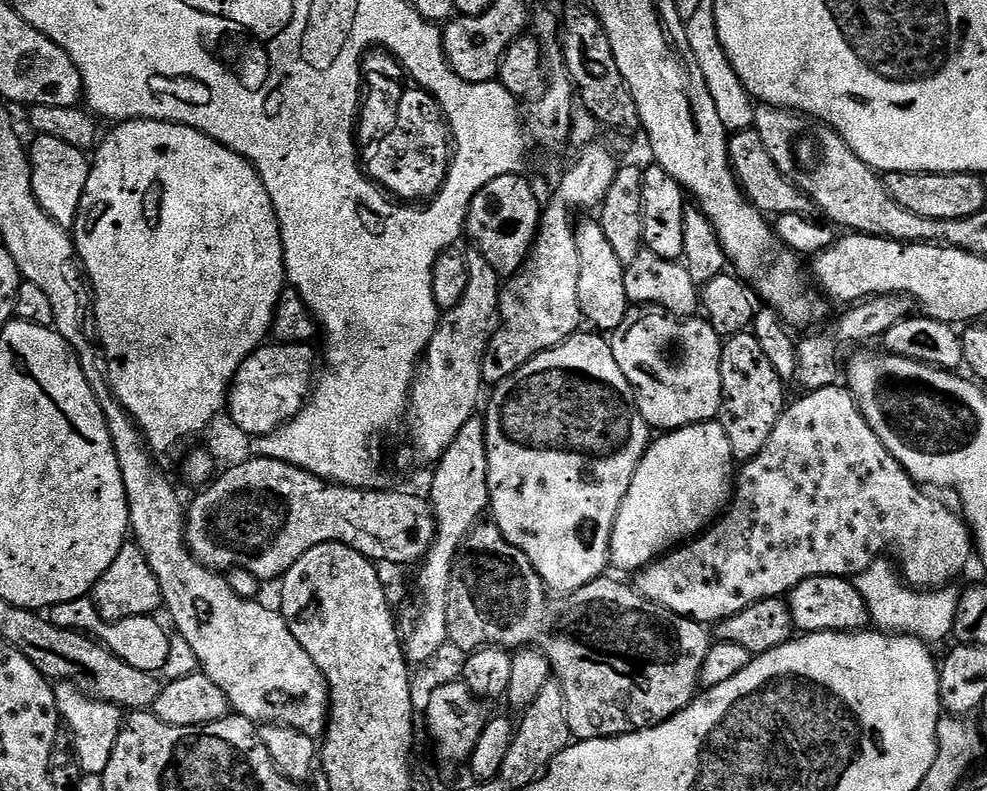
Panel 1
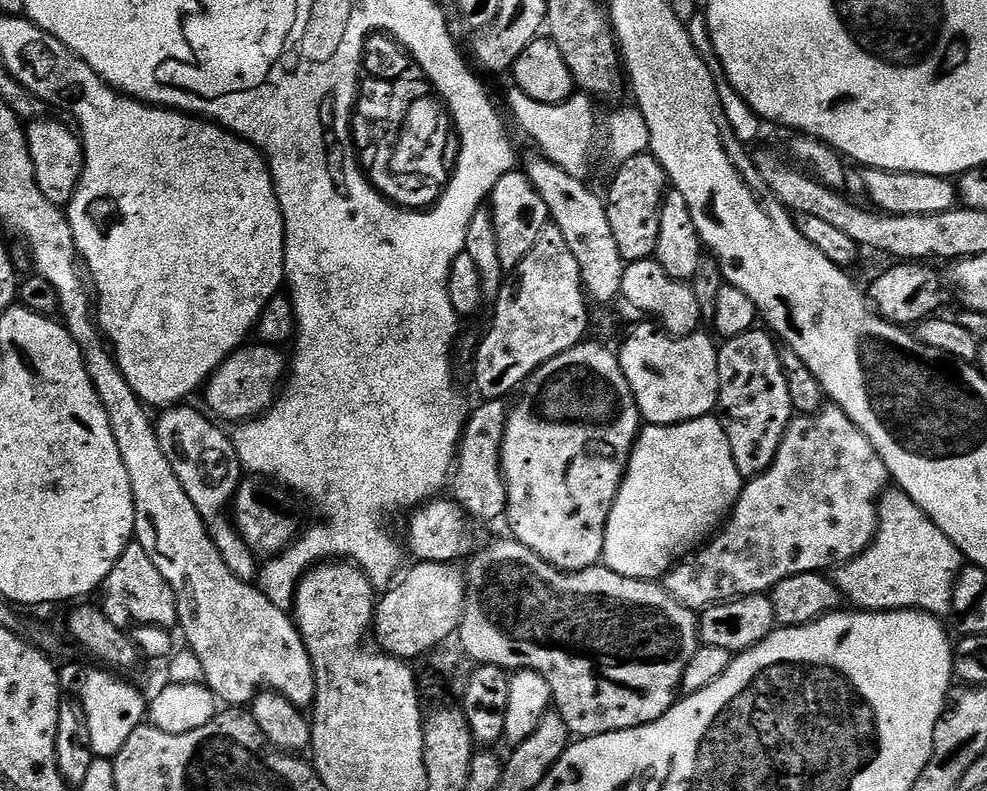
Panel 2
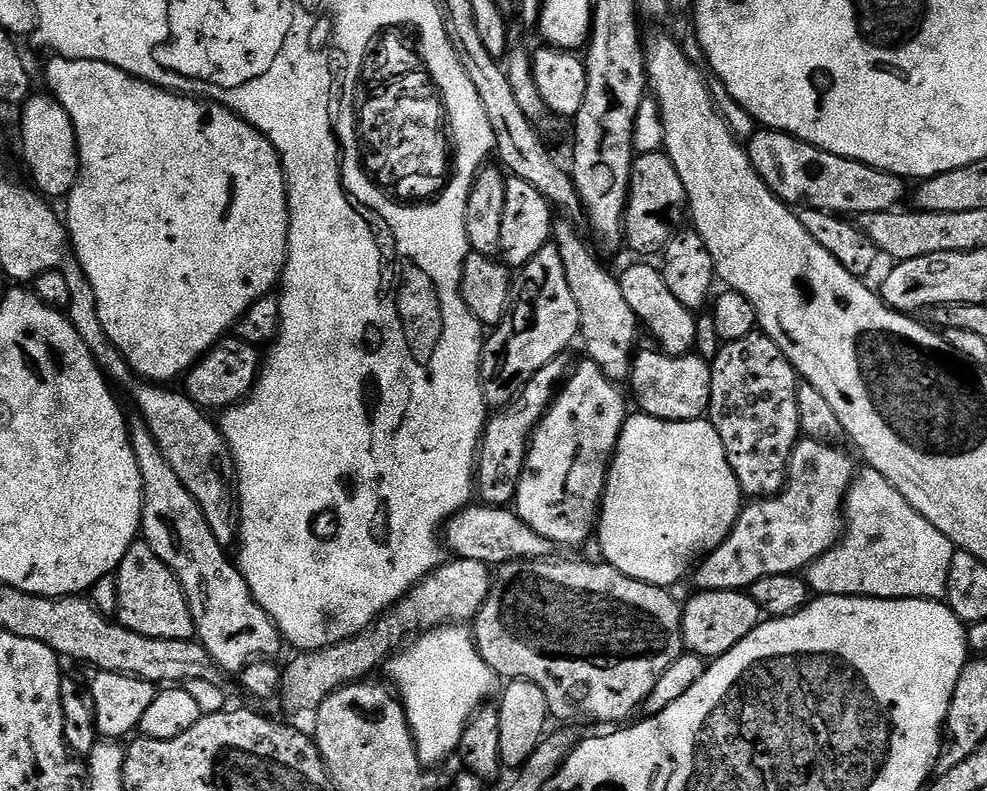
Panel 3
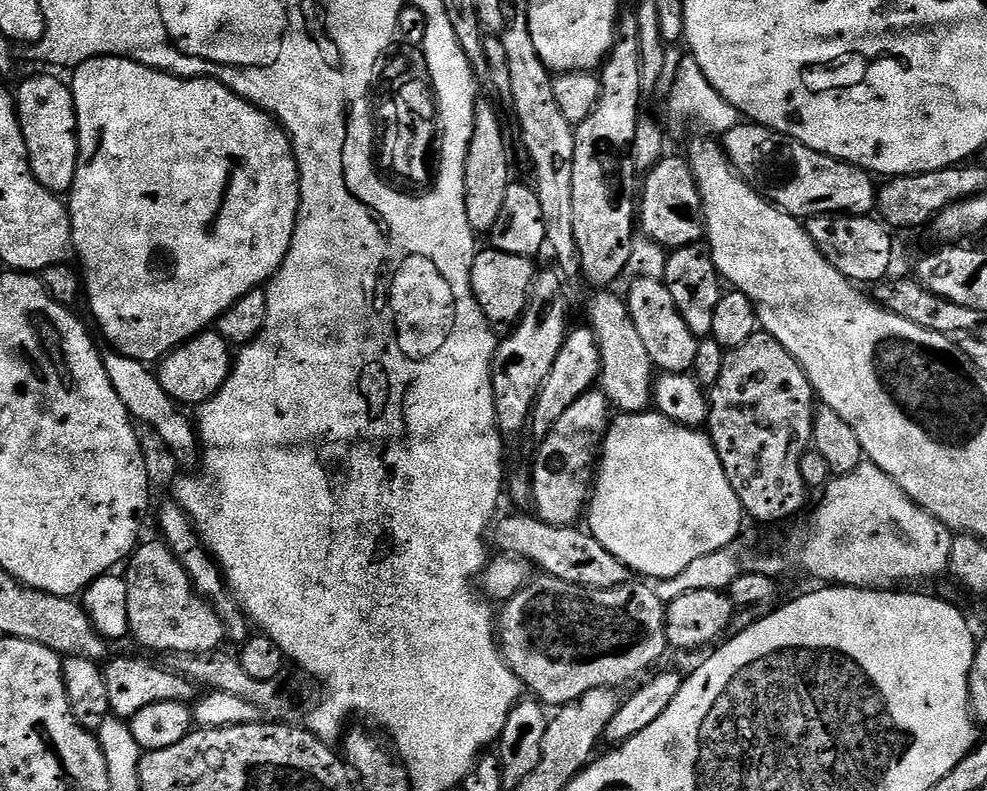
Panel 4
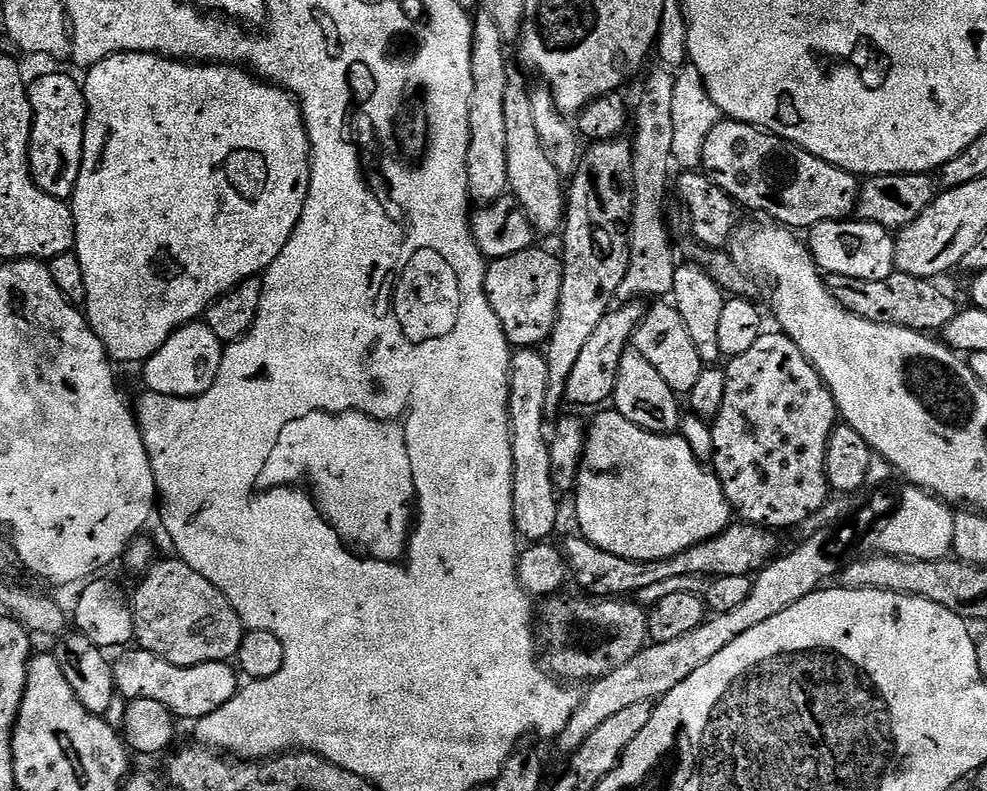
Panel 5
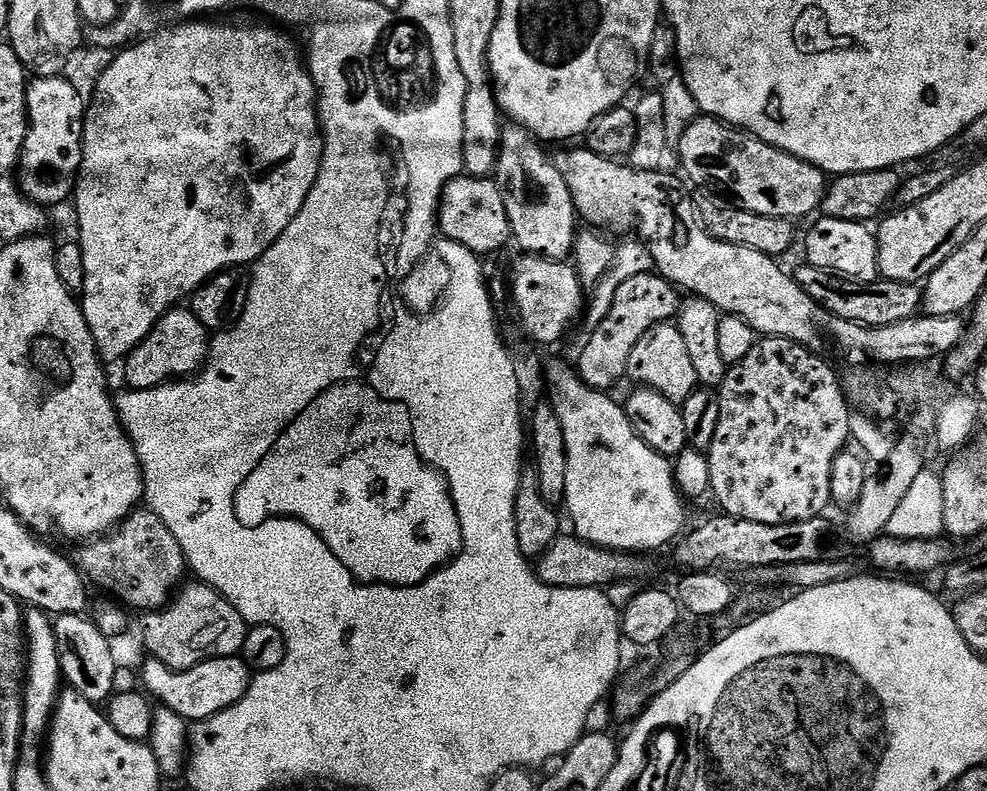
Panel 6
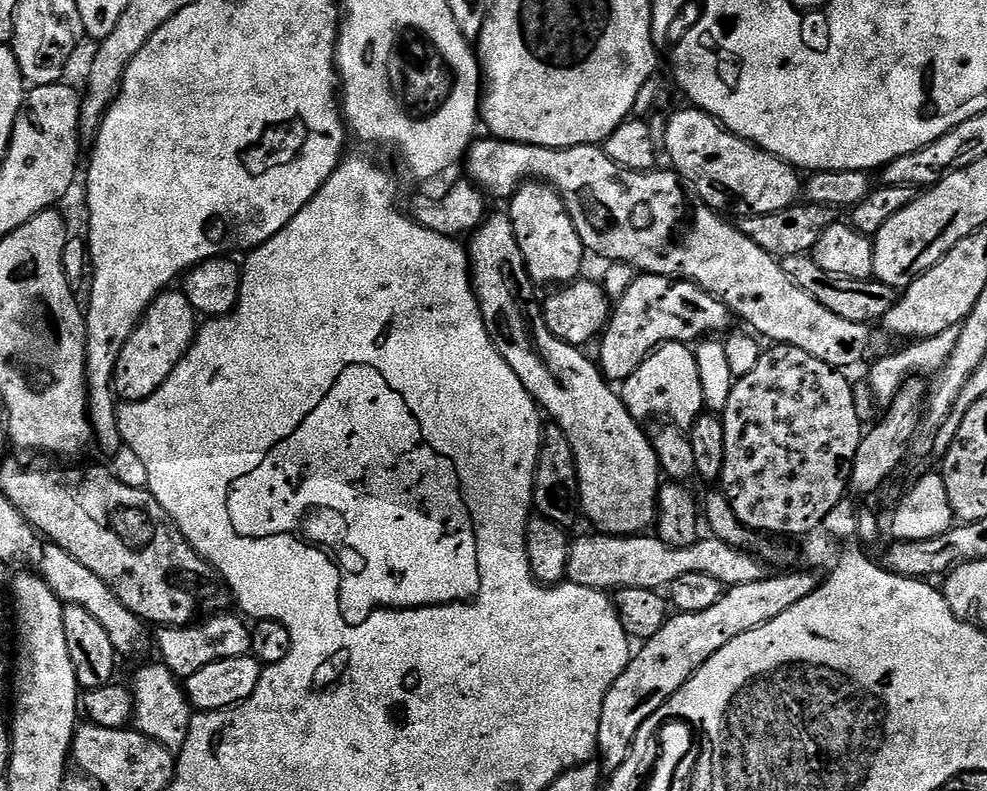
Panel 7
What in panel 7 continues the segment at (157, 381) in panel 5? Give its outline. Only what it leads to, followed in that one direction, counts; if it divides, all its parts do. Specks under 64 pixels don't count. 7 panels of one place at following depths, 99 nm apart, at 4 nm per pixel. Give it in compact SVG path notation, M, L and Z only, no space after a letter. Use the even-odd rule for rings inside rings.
M165 290L149 306L144 317L132 331L116 363L114 391L121 401L150 398L170 378L180 359L192 347L198 331L198 313L190 306L183 291ZM177 291L177 292L176 292Z

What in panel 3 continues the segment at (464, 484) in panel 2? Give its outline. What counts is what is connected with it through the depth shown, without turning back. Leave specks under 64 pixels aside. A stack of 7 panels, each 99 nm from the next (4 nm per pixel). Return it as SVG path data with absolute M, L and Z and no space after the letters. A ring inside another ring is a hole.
M556 356L521 390L511 404L493 411L489 415L480 438L480 451L476 457L476 474L474 488L479 499L485 504L508 506L516 499L520 475L524 472L524 463L528 457L528 442L532 439L532 431L546 414L546 410L556 398L566 377L570 372L569 357Z

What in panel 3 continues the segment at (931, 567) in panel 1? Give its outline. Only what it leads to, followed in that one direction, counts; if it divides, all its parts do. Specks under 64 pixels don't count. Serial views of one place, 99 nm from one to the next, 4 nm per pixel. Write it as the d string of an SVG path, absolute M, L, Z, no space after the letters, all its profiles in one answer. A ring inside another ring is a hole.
M801 438L788 463L788 477L784 479L784 488L777 496L756 498L752 504L741 511L732 533L716 549L707 553L699 561L696 572L696 588L701 592L717 592L734 588L748 590L758 578L770 574L800 574L813 564L824 552L831 550L844 531L844 498L852 478L858 471L855 464L835 443L824 443L820 440Z

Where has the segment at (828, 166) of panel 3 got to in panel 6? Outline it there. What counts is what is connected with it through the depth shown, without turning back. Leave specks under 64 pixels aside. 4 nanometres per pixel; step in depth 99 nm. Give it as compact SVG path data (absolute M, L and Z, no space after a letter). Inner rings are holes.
M704 114L685 130L678 149L683 175L693 185L713 184L716 190L729 188L731 199L754 214L800 222L803 216L821 211L826 191L825 173L802 158L762 142L750 132Z

